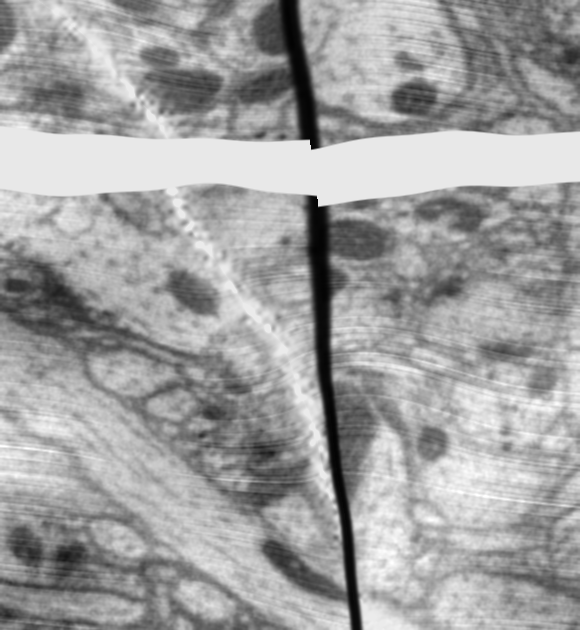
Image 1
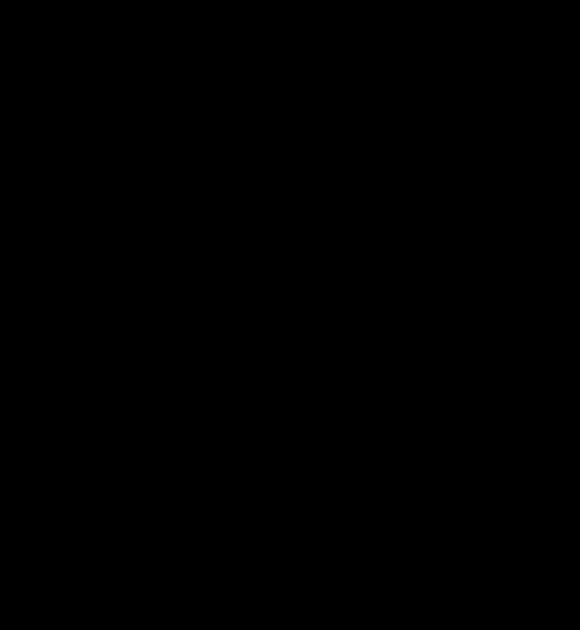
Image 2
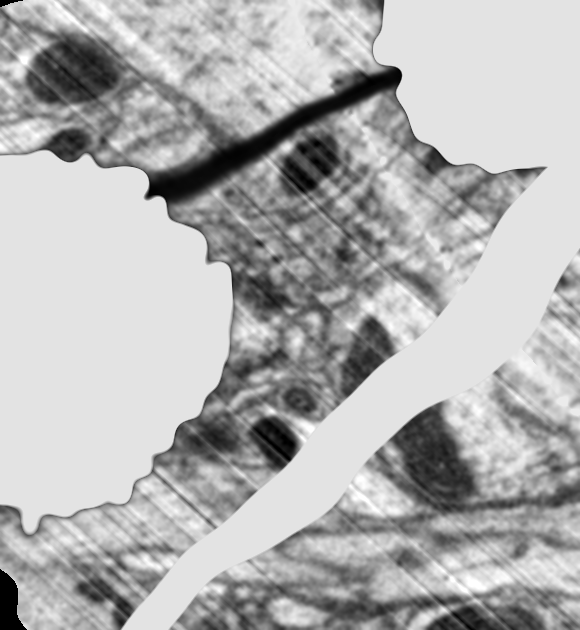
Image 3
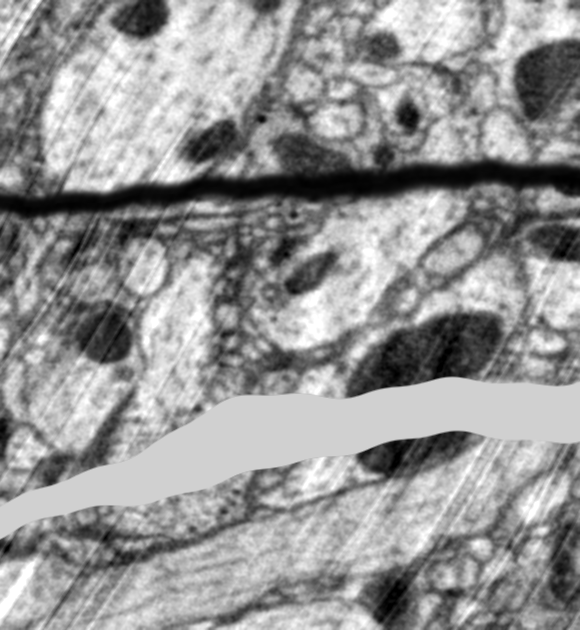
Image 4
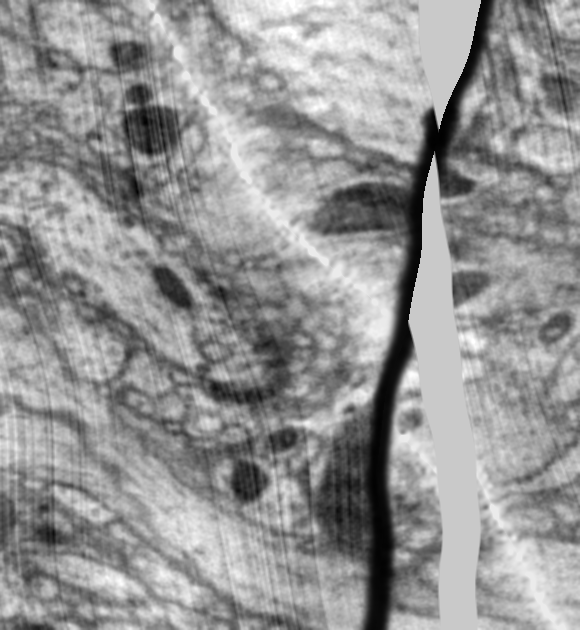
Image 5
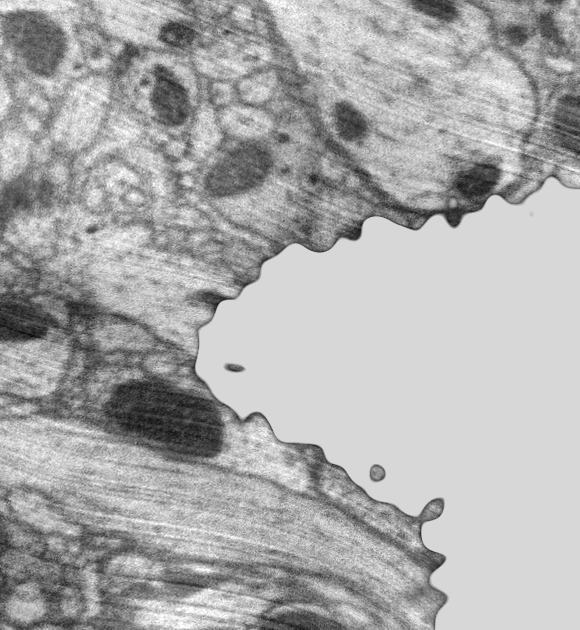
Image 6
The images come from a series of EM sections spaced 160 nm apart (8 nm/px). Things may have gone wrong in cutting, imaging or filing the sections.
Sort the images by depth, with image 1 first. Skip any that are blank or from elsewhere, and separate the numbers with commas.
1, 5, 3, 6, 4

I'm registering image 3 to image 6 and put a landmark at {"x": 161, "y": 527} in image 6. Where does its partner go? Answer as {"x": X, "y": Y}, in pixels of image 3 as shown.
{"x": 288, "y": 570}

